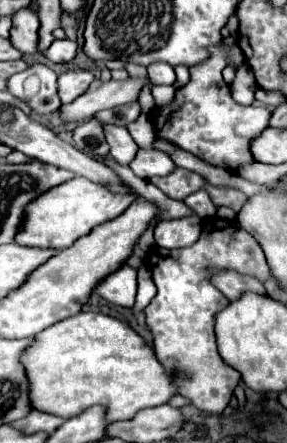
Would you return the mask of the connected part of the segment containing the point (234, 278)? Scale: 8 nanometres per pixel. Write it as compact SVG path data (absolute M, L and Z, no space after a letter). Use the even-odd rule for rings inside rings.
M220 271L220 273L214 273L212 277L214 285L230 299L230 301L236 301L240 299L244 293L258 293L258 295L266 295L266 289L264 285L254 279L254 277L248 277L248 275L240 275L240 273L234 273L234 271Z

